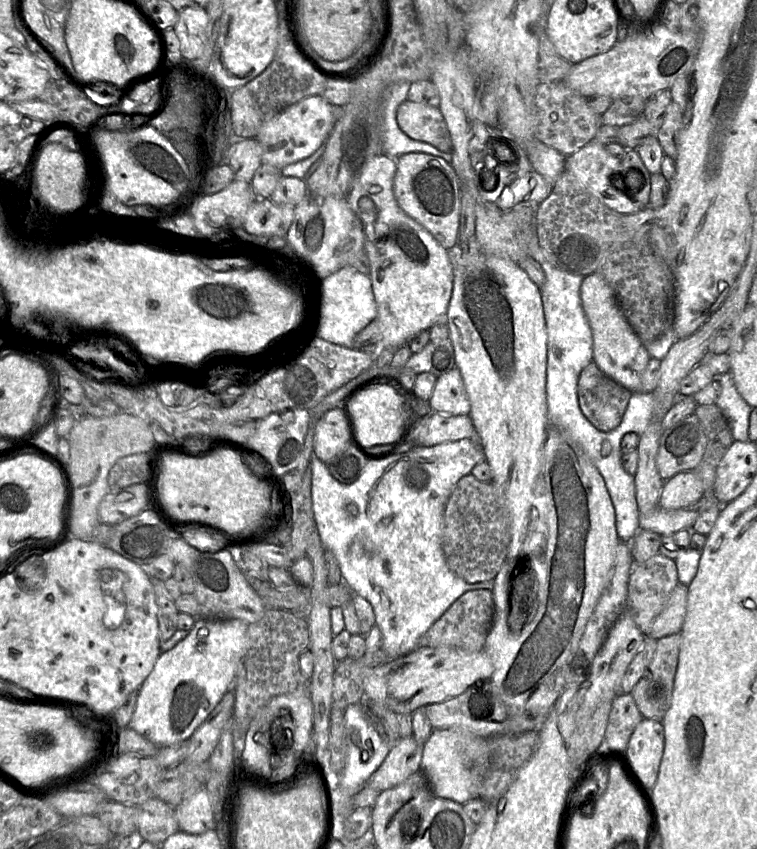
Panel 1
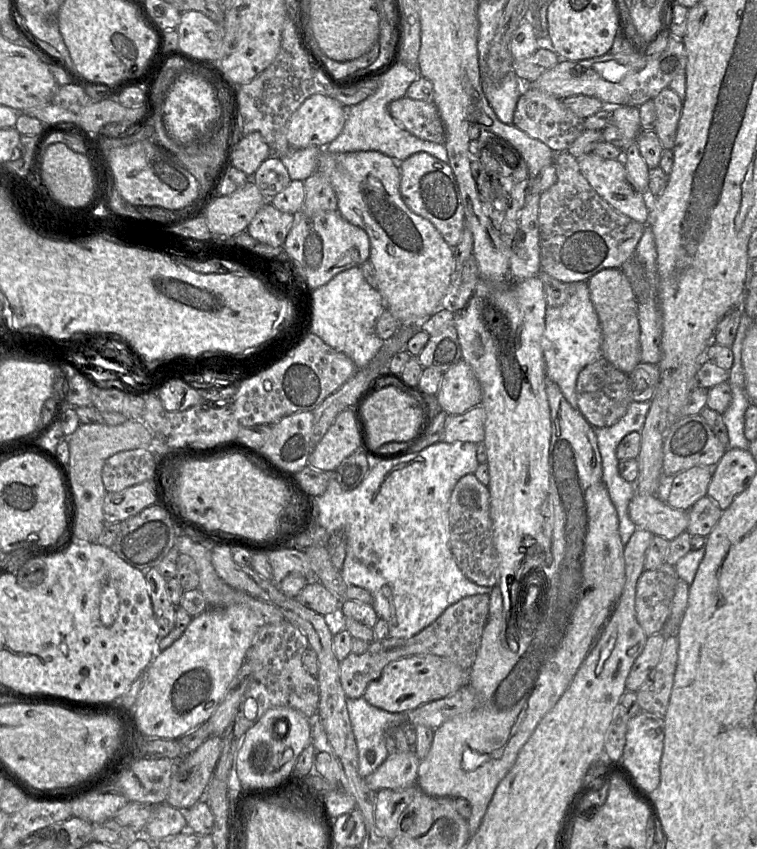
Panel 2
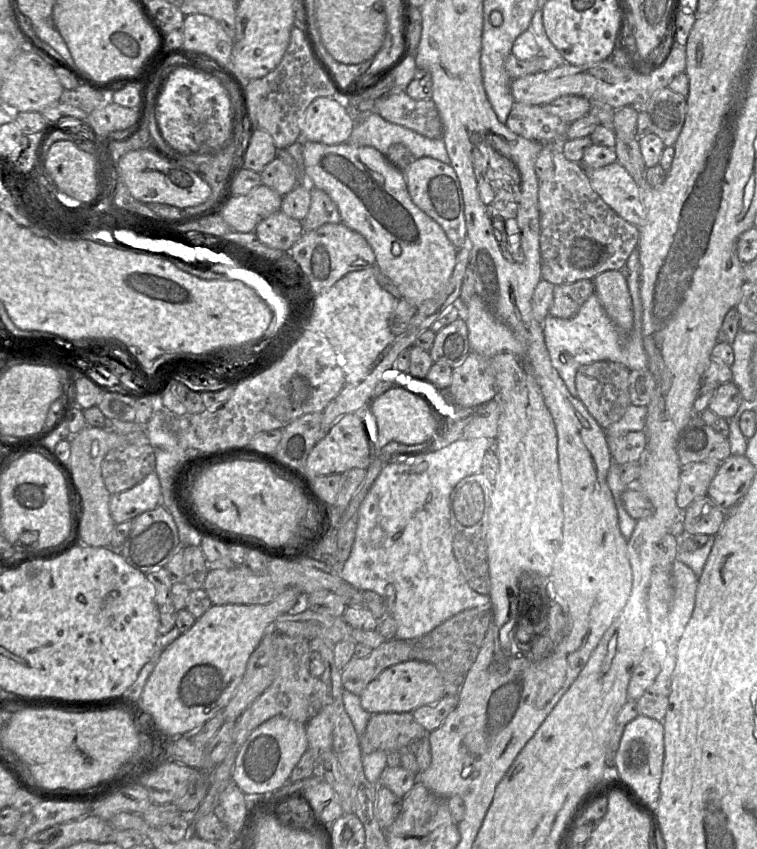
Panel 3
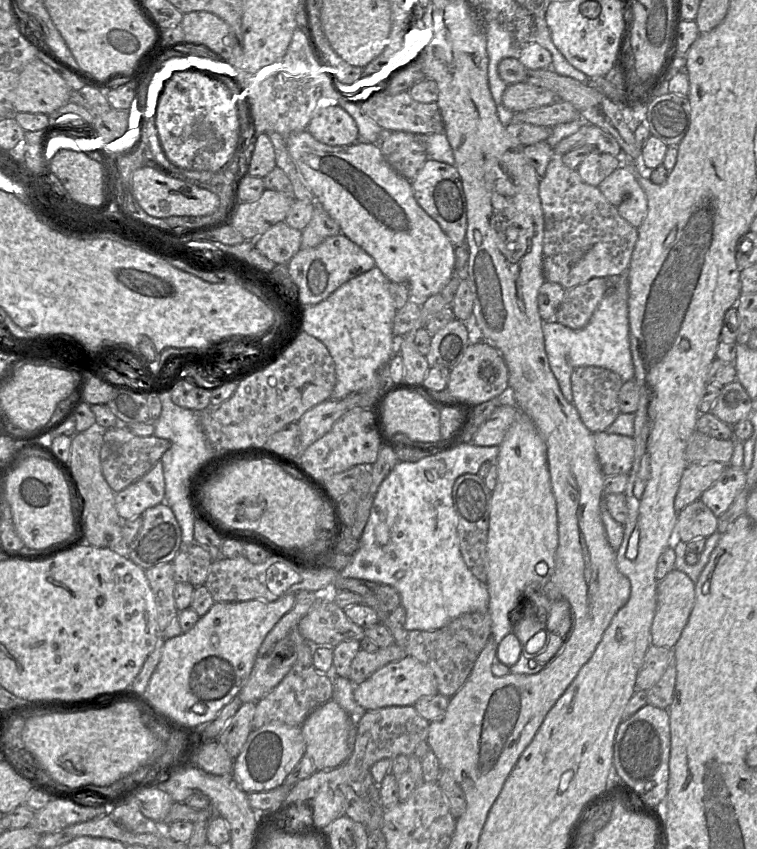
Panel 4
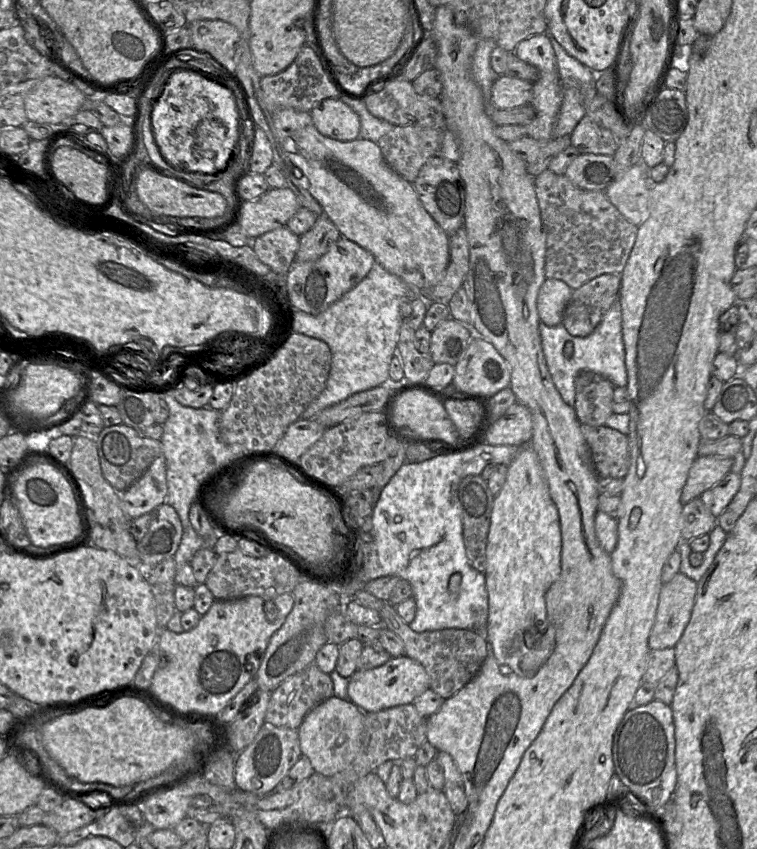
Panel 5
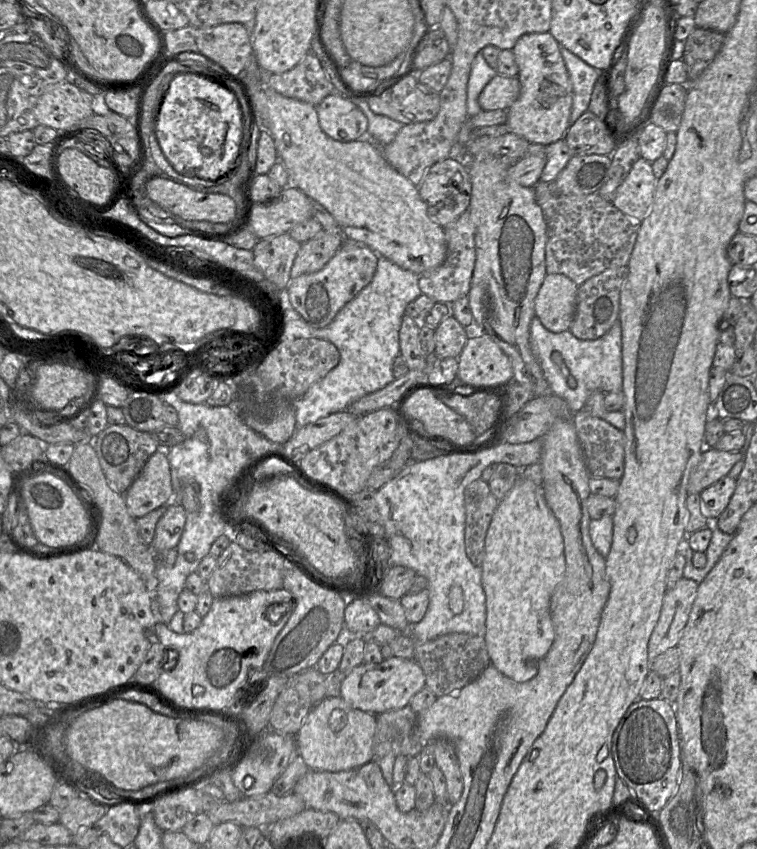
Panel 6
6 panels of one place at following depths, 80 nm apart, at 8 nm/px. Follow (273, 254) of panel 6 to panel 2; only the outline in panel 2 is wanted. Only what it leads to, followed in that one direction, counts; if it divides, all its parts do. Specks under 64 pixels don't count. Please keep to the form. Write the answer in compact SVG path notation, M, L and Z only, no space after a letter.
M271 202L257 212L247 228L252 238L272 247L283 246L293 227L294 214L277 210Z

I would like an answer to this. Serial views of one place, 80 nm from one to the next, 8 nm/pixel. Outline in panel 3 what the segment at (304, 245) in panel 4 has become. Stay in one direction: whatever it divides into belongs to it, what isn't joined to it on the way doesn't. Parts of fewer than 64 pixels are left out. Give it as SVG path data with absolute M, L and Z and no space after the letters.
M309 184L311 203L307 216L302 220L303 232L316 230L324 224L338 224L340 215L336 204L322 190Z

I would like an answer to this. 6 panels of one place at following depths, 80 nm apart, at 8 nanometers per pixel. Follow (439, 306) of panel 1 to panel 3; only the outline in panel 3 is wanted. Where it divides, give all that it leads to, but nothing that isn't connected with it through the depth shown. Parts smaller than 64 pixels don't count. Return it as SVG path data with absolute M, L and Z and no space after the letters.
M303 142L303 176L336 204L340 222L363 236L375 255L375 266L398 288L402 299L419 306L447 285L457 249L441 226L411 200L404 173L370 146Z

